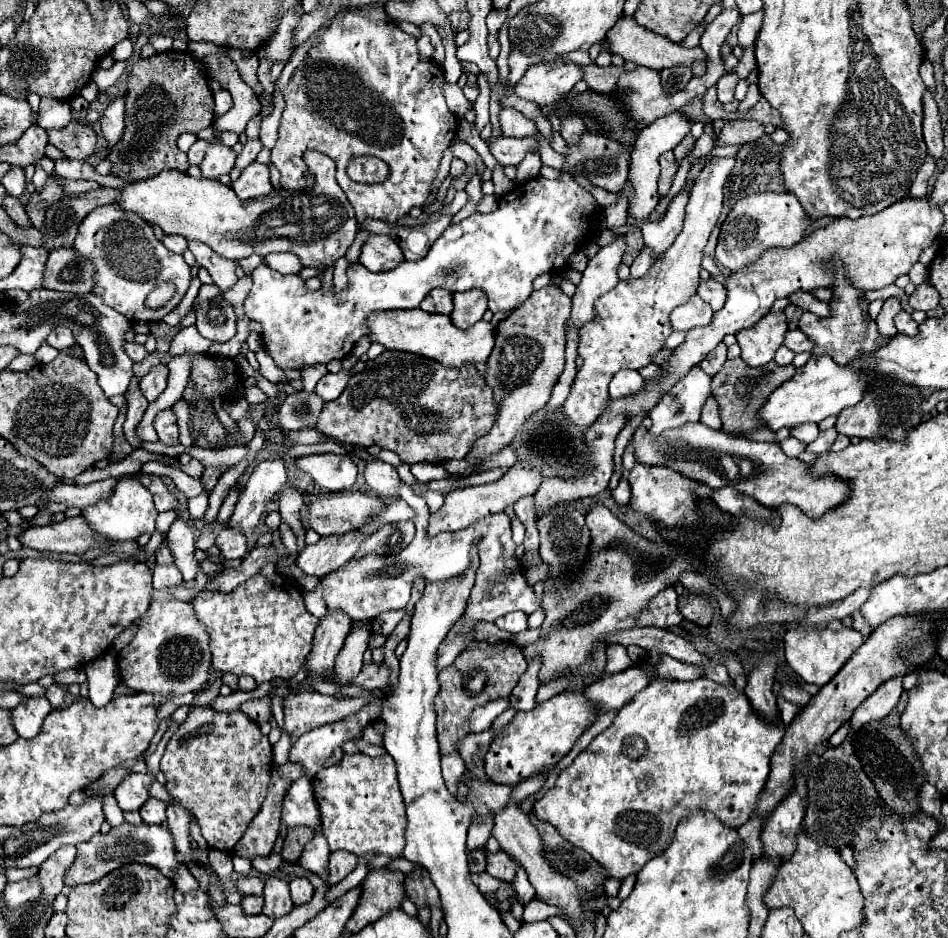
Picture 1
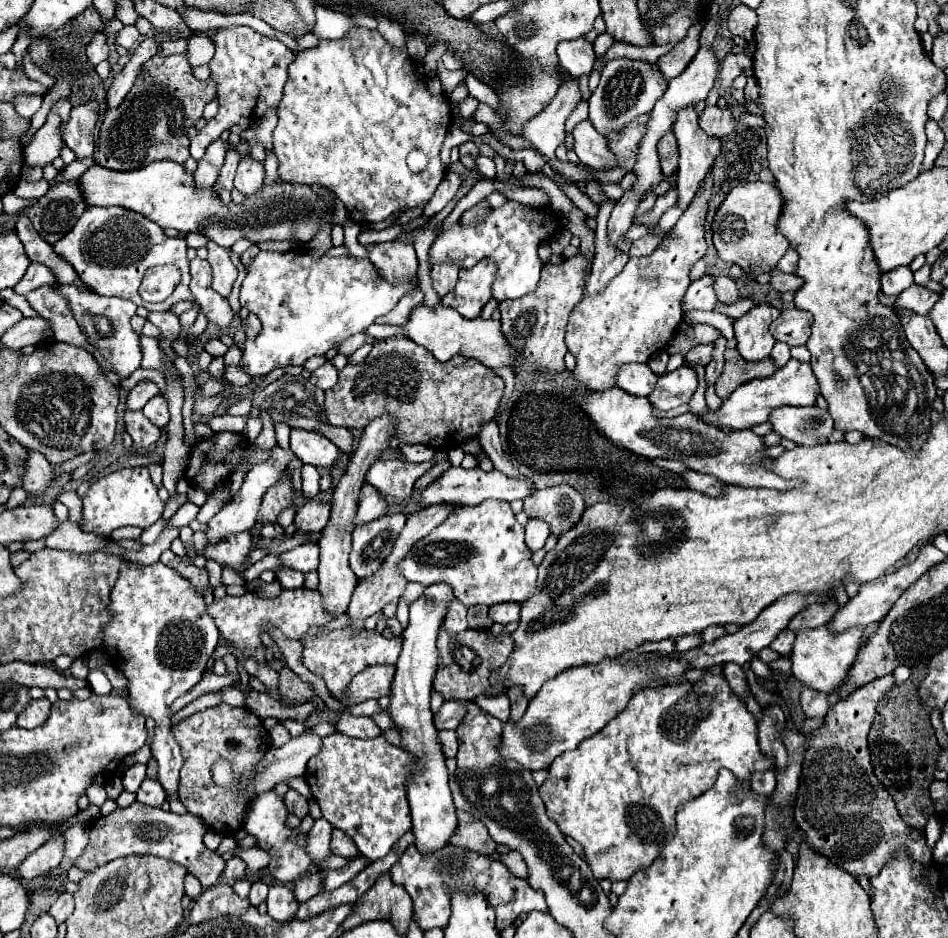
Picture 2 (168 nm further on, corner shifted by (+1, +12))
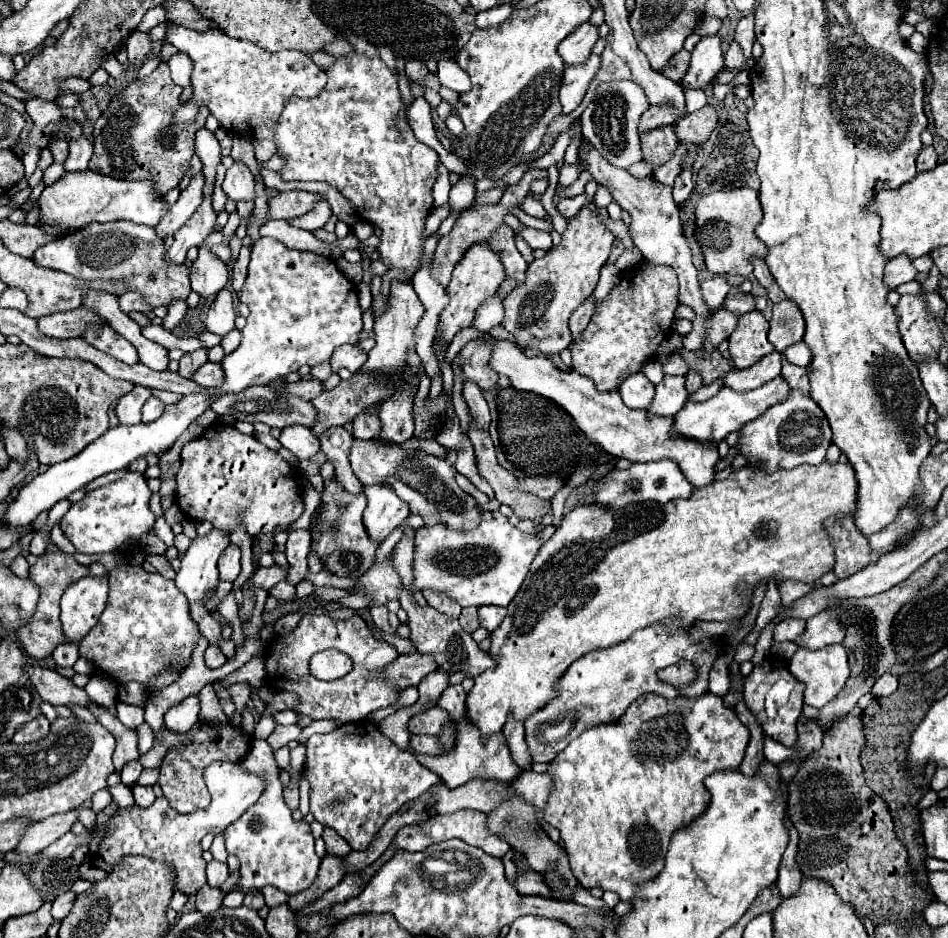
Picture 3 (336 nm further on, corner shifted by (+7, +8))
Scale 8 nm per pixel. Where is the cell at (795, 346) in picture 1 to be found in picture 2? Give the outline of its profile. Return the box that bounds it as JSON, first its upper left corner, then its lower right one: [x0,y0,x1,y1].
[771,309,811,345]

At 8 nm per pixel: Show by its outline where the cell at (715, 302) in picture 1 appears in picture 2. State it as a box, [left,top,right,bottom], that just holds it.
[713,277,739,303]

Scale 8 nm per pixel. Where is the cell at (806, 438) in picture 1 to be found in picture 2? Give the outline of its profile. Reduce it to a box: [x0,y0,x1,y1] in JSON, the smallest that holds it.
[771,407,833,445]

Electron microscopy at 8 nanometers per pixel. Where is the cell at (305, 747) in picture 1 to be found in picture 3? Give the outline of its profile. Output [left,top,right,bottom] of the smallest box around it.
[89,761,263,895]

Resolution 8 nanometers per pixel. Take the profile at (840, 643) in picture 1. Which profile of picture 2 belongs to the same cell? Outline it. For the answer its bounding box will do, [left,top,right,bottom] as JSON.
[791,625,861,693]

